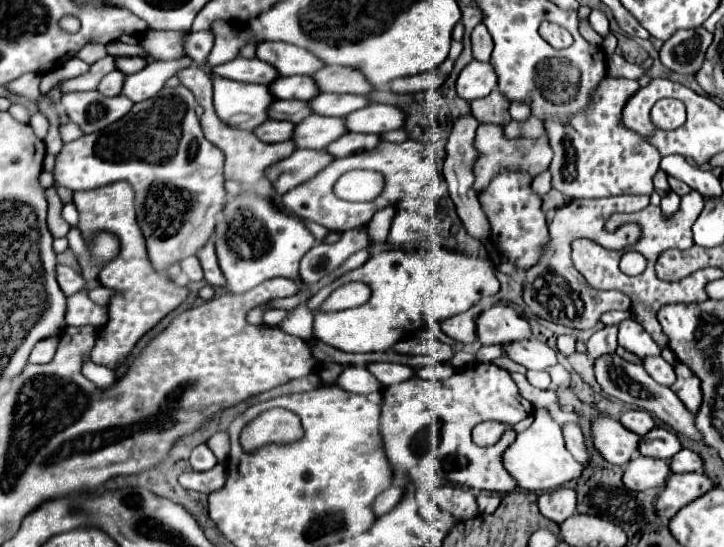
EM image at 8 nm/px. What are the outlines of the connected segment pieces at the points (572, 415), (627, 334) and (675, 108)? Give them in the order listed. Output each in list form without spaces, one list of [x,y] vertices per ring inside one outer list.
[[[550,406],[551,417],[559,424],[579,424],[577,412],[563,412],[558,406]]]
[[[623,320],[619,324],[619,344],[635,352],[639,358],[661,354],[661,348],[655,344],[655,340],[651,340],[651,336],[635,320]]]
[[[663,98],[653,104],[651,120],[657,128],[663,130],[679,128],[685,122],[685,104],[675,98]]]

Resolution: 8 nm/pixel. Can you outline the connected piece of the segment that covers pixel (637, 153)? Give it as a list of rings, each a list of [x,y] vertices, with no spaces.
[[[611,78],[599,84],[593,104],[583,116],[565,122],[547,122],[547,136],[555,150],[549,166],[553,174],[553,188],[569,198],[603,198],[619,194],[647,194],[655,190],[653,176],[659,170],[659,152],[641,136],[621,126],[621,110],[635,92],[637,82],[625,78]]]

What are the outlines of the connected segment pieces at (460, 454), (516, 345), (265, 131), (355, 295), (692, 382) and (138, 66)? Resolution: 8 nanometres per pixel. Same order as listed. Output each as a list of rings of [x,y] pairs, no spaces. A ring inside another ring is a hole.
[[[477,362],[477,368],[467,368],[457,374],[449,363],[439,364],[449,368],[449,374],[441,380],[415,376],[385,388],[381,434],[389,462],[401,470],[409,468],[409,476],[417,488],[425,484],[425,490],[433,490],[433,468],[415,468],[415,460],[417,456],[435,452],[447,482],[501,494],[515,490],[515,478],[503,468],[503,452],[515,442],[517,432],[507,430],[497,444],[483,448],[471,440],[471,430],[485,420],[499,420],[513,426],[531,412],[531,404],[527,400],[523,402],[509,372],[495,364]],[[415,410],[423,414],[415,414]]]
[[[539,340],[511,342],[505,346],[505,350],[511,360],[523,364],[527,370],[547,370],[547,368],[559,364],[555,350]]]
[[[267,120],[259,128],[255,128],[255,136],[263,142],[285,142],[293,138],[295,124],[291,122],[281,122],[281,120]]]
[[[351,282],[351,284],[343,284],[339,290],[335,290],[331,294],[331,298],[327,298],[323,302],[323,310],[331,312],[331,310],[343,310],[343,308],[351,308],[351,306],[359,306],[365,304],[369,300],[369,288],[363,282]]]
[[[679,362],[675,364],[675,374],[677,374],[677,380],[671,384],[671,390],[679,396],[685,408],[695,414],[701,406],[701,382],[685,364],[679,364]]]
[[[117,58],[117,70],[121,70],[123,74],[135,74],[139,70],[143,70],[147,66],[147,60],[145,58]]]

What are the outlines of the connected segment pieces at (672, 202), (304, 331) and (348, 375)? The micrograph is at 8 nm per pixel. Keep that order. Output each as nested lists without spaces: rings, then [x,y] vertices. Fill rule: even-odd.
[[[675,192],[665,194],[663,200],[661,200],[661,212],[663,212],[663,218],[671,218],[671,216],[679,210],[679,202],[681,202],[681,198],[679,198]]]
[[[301,304],[291,310],[291,316],[279,324],[285,332],[299,336],[303,340],[313,340],[313,314],[309,312],[307,304]]]
[[[347,366],[335,384],[343,390],[363,396],[379,390],[379,380],[375,380],[375,376],[365,366]]]

